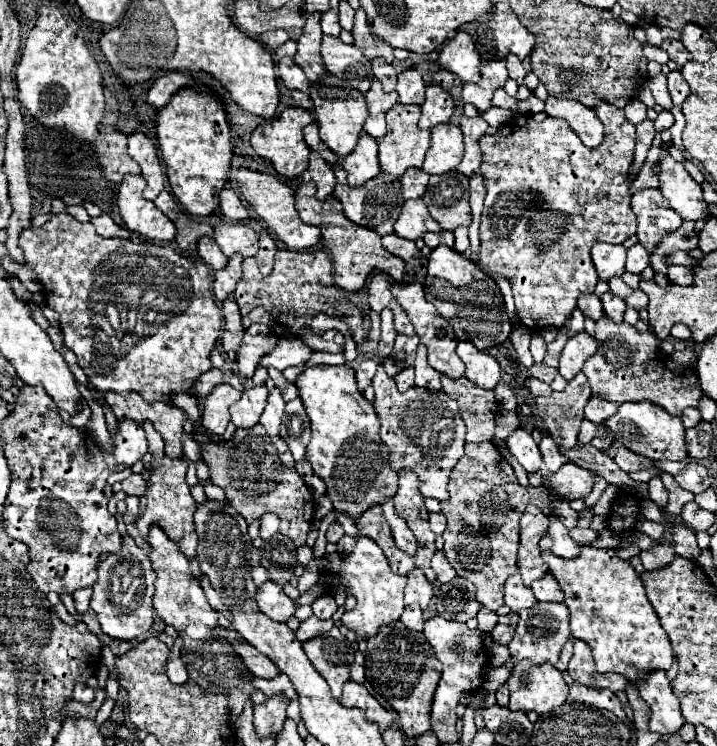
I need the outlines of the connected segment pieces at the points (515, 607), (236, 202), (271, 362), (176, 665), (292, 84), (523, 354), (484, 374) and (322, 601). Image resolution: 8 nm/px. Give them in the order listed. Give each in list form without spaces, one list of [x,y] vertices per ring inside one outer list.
[[[511,575],[505,581],[505,605],[511,607],[511,611],[521,611],[525,607],[533,607],[537,603],[537,599],[533,597],[533,591],[523,585],[521,575]]]
[[[227,187],[219,193],[219,211],[227,219],[233,219],[233,221],[239,221],[239,219],[247,219],[249,217],[247,207],[239,199],[239,195],[233,189],[227,189]]]
[[[285,337],[279,341],[279,347],[275,353],[271,353],[269,357],[263,357],[261,365],[263,367],[275,367],[279,371],[283,371],[285,367],[291,367],[291,365],[303,367],[311,359],[313,353],[315,351],[311,347],[307,347],[301,339]]]
[[[177,637],[175,645],[171,647],[169,661],[167,661],[167,675],[169,675],[171,683],[177,683],[177,685],[183,685],[187,681],[187,669],[181,661],[181,647],[183,647],[183,641]]]
[[[291,57],[279,59],[279,63],[277,63],[277,75],[279,75],[279,79],[283,81],[283,85],[285,85],[287,89],[307,91],[307,87],[309,87],[309,81],[307,81],[305,73],[301,71],[301,67],[297,67],[297,65],[293,63]]]
[[[517,325],[511,333],[511,343],[517,351],[517,357],[519,361],[525,365],[525,367],[531,367],[533,365],[533,357],[529,353],[529,339],[531,339],[531,333],[525,325]]]
[[[459,341],[457,355],[465,363],[465,377],[483,389],[491,389],[497,385],[501,377],[501,367],[497,359],[485,351],[479,351],[471,341]]]
[[[323,595],[323,597],[319,597],[319,599],[311,605],[311,609],[313,609],[313,615],[315,615],[315,617],[319,617],[319,619],[331,619],[331,615],[337,611],[337,603],[335,603],[333,597]]]

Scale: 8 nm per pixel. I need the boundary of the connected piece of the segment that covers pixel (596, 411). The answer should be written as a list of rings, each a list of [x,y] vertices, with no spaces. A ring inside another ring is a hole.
[[[591,397],[585,405],[585,419],[593,421],[593,423],[603,423],[613,413],[617,413],[617,403],[611,403],[601,397]]]

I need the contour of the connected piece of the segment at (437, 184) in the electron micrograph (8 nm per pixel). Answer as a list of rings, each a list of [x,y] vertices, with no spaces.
[[[463,173],[453,175],[433,175],[429,179],[423,201],[429,213],[439,221],[441,229],[453,231],[457,227],[471,225],[471,207],[469,207],[469,177]]]

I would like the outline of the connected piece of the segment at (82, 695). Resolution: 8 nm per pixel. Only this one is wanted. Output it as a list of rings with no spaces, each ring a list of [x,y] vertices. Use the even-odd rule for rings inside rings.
[[[77,683],[75,689],[73,689],[73,699],[75,699],[75,701],[81,701],[81,703],[93,703],[95,693],[93,693],[93,689],[89,689],[85,683]]]

